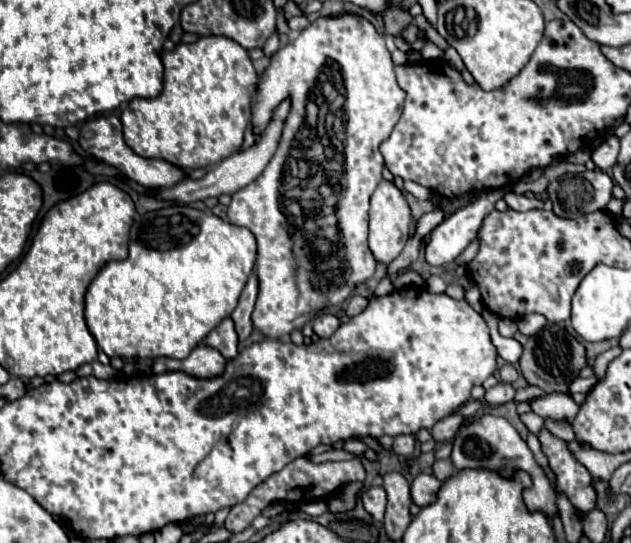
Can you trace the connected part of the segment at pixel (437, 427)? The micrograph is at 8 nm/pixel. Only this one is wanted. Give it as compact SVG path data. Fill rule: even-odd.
M452 414L452 416L446 416L442 418L438 424L434 424L430 428L430 434L436 442L450 442L454 438L454 434L458 432L458 428L464 424L464 416L458 416L458 414Z

